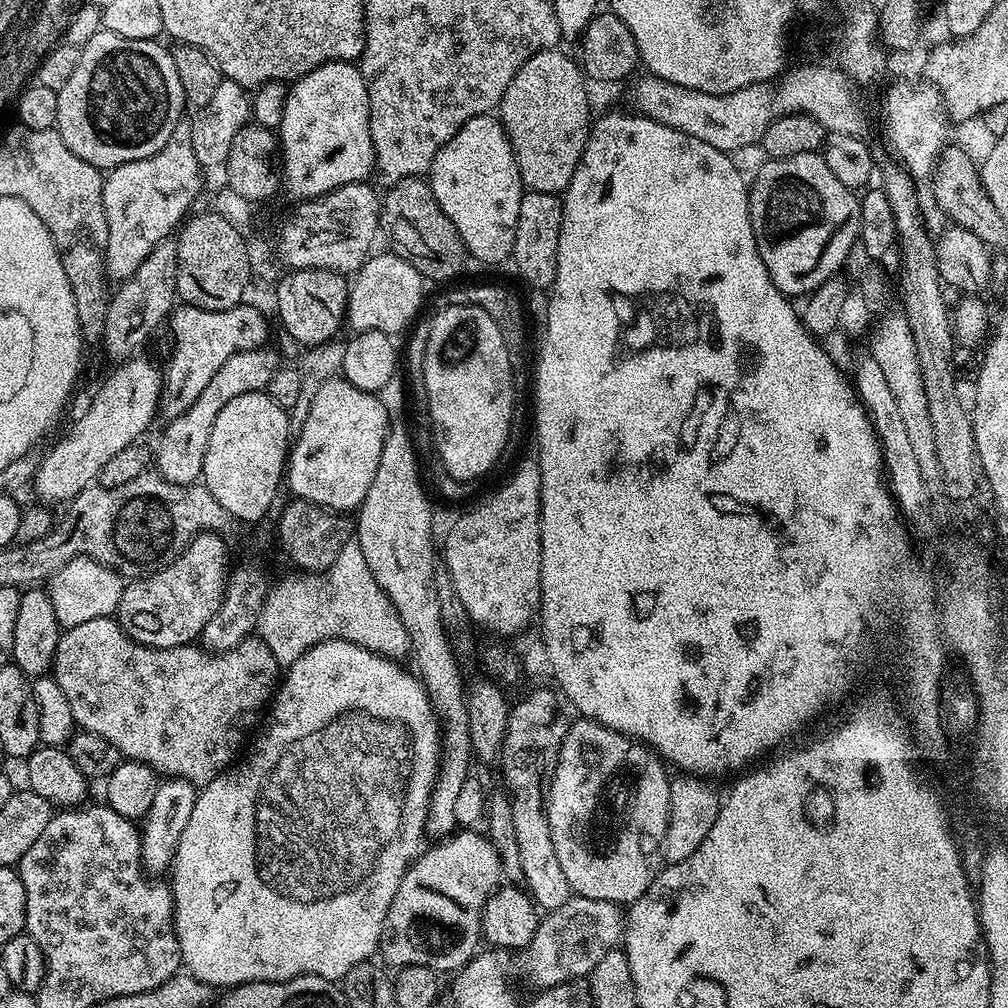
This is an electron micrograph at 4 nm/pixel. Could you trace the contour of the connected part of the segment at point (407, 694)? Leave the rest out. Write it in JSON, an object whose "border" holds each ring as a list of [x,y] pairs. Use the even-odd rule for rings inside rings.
{"border":[[[326,640],[306,650],[287,669],[288,677],[285,680],[283,677],[267,713],[268,729],[253,742],[252,749],[250,744],[248,757],[199,789],[194,810],[181,833],[170,867],[172,921],[176,927],[180,959],[187,975],[216,990],[231,990],[239,984],[274,982],[299,976],[321,976],[336,982],[354,966],[371,961],[377,955],[390,902],[394,902],[394,894],[398,894],[402,878],[421,851],[420,843],[426,840],[428,807],[442,751],[442,724],[423,680],[412,672],[411,676],[399,666],[395,659],[380,656],[350,641]],[[372,712],[408,712],[408,720],[383,720]]]}

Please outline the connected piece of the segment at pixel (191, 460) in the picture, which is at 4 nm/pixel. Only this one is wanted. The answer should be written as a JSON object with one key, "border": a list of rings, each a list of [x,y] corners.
{"border":[[[272,346],[255,348],[254,350],[242,350],[218,369],[218,374],[210,378],[194,401],[194,406],[186,410],[180,416],[173,416],[167,421],[164,433],[160,436],[160,445],[154,448],[154,468],[162,478],[166,478],[174,484],[194,484],[201,479],[206,458],[206,442],[210,442],[210,430],[214,430],[214,418],[222,411],[222,406],[233,398],[238,398],[247,392],[263,392],[267,389],[270,378],[278,367],[276,352]]]}

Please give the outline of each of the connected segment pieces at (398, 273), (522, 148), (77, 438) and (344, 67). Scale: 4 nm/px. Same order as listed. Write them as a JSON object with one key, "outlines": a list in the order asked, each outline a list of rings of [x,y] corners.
{"outlines":[[[[392,250],[387,251],[369,255],[351,281],[346,320],[349,325],[352,323],[353,333],[378,330],[397,334],[420,312],[420,303],[424,300],[425,277],[403,256]]],[[[544,48],[538,54],[534,54],[526,61],[518,70],[518,74],[514,74],[514,78],[510,78],[510,86],[506,86],[506,90],[502,94],[498,105],[498,119],[504,126],[504,132],[508,135],[508,141],[512,147],[514,158],[518,162],[518,174],[520,181],[524,183],[525,189],[529,192],[554,192],[562,194],[570,186],[570,178],[574,178],[574,170],[578,166],[578,162],[584,153],[584,147],[588,141],[590,131],[590,116],[588,120],[588,88],[586,85],[586,77],[581,69],[581,65],[571,60],[566,53],[560,52],[556,48]]],[[[127,359],[114,367],[116,369],[101,382],[100,389],[91,393],[86,414],[76,416],[72,429],[48,453],[43,453],[30,485],[40,499],[37,501],[53,506],[74,499],[99,477],[102,466],[106,466],[114,454],[137,443],[151,426],[152,419],[158,416],[162,372],[150,361],[138,359]]],[[[355,63],[323,64],[289,87],[278,127],[278,147],[282,157],[282,188],[296,202],[315,200],[336,188],[367,181],[368,175],[373,175],[376,155],[370,138],[370,106],[366,82]]]]}

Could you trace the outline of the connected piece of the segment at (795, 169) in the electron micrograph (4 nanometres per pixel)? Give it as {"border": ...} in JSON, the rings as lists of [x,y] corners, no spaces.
{"border":[[[819,151],[765,161],[757,170],[756,177],[753,180],[751,177],[748,190],[748,209],[758,254],[774,286],[778,286],[783,296],[804,298],[845,267],[850,246],[860,238],[860,201],[853,189],[842,186],[842,182],[834,178]]]}

